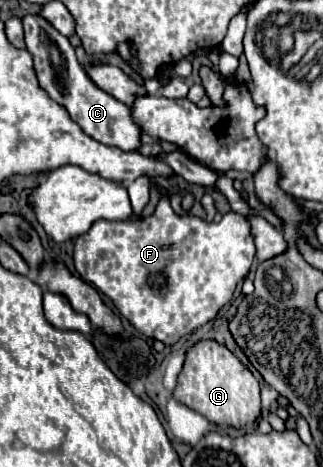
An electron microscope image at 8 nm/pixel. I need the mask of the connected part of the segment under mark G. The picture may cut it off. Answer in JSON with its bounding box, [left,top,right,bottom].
[173,341,261,429]

